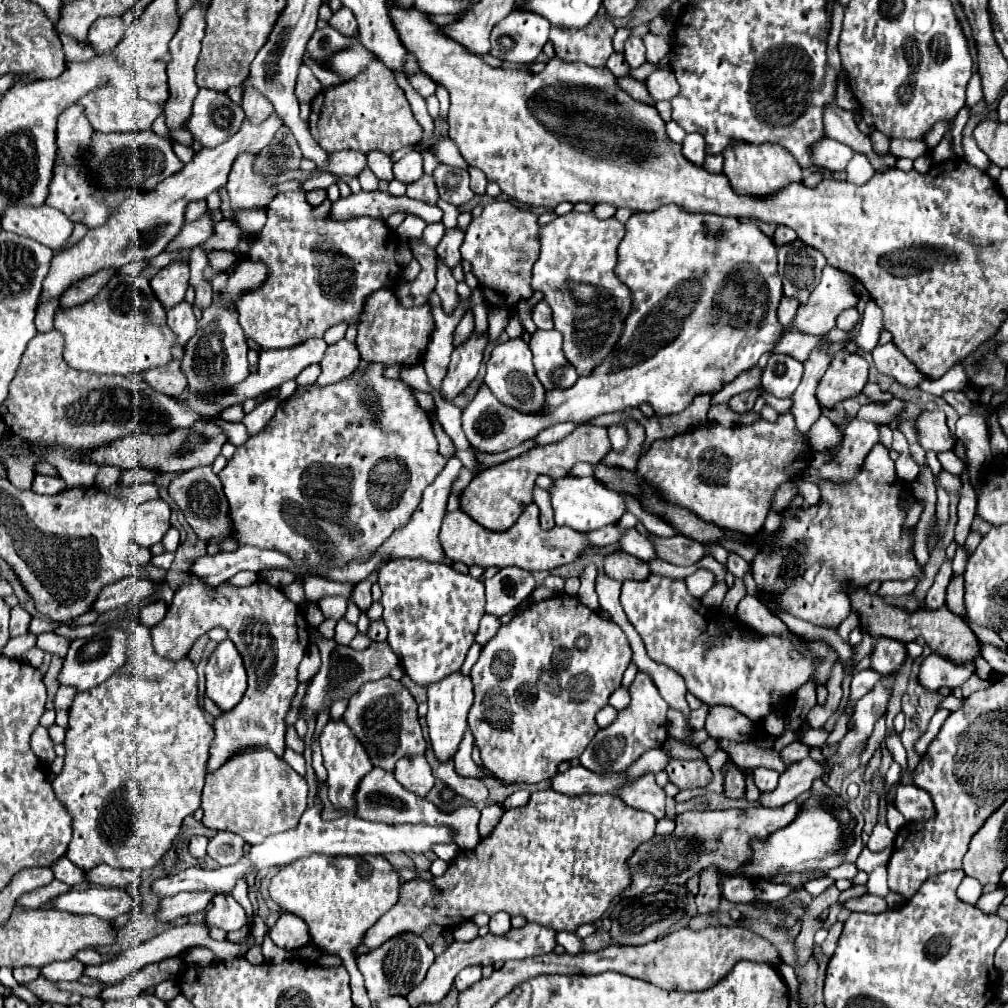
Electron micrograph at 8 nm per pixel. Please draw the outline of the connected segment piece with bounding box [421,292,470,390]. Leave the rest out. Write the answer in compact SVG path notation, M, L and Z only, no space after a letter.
M435 292L430 294L428 303L431 306L436 330L435 334L431 336L431 344L429 344L421 364L427 372L431 386L441 390L441 380L445 378L447 364L449 364L449 358L453 352L453 330L465 314L465 305L470 302L460 302L457 312L451 316L447 316L443 312L441 304L439 304L439 296Z

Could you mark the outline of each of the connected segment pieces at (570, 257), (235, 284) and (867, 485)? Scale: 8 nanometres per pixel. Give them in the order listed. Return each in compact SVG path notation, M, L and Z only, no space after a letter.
M569 212L565 216L557 216L553 222L541 228L541 256L535 262L533 268L533 288L535 292L547 292L547 302L553 308L553 322L555 330L563 334L563 352L567 360L575 366L579 376L591 374L591 368L595 368L595 362L603 360L619 340L619 332L623 328L623 320L627 318L631 310L631 292L627 292L627 286L617 280L613 274L615 260L617 260L617 246L625 234L625 226L615 220L599 220L593 212L581 214L581 212Z
M237 260L229 268L229 280L223 290L213 296L213 302L209 308L203 310L201 320L197 322L197 334L187 342L181 368L187 376L189 386L193 392L207 392L211 396L219 396L219 392L229 390L235 382L245 380L249 376L249 364L247 364L247 342L243 336L243 328L237 322L237 298L243 292L257 290L265 284L269 276L269 268L263 262L253 260Z
M877 444L875 450L869 452L863 472L851 480L851 484L845 484L843 488L831 488L831 484L819 484L815 480L813 472L807 472L803 478L797 478L795 482L811 480L821 490L821 504L811 508L801 508L795 514L785 514L783 528L777 530L779 544L775 546L773 554L769 552L757 552L757 556L751 562L751 572L755 582L769 592L771 600L785 612L793 614L795 618L801 618L805 622L811 622L815 626L825 628L837 628L851 612L849 608L849 596L847 586L851 580L851 586L867 586L873 580L907 580L911 576L921 578L923 568L919 568L915 556L911 554L911 530L903 532L901 524L905 522L907 510L913 504L913 498L905 502L905 510L899 508L899 494L907 490L905 482L897 478L895 464L889 458L887 448L883 444Z

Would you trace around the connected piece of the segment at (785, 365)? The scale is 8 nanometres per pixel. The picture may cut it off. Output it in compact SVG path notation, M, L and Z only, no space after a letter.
M773 354L761 376L761 388L775 398L787 398L799 386L803 364L787 354Z

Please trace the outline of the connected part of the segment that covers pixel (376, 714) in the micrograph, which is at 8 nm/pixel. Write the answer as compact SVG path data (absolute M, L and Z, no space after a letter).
M387 676L375 682L363 684L363 688L359 688L359 692L351 696L349 706L343 714L343 720L363 742L373 766L379 766L383 770L393 770L399 758L425 754L427 746L419 726L417 702L399 680L393 680Z

